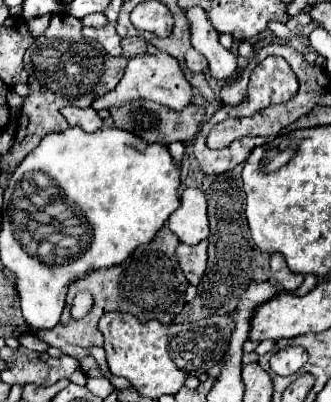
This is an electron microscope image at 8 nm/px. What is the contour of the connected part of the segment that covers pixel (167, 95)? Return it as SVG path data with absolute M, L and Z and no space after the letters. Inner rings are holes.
M157 53L157 55L137 55L133 57L133 61L129 61L129 65L125 67L125 75L121 77L119 85L105 93L101 99L93 101L93 109L111 109L111 107L121 107L129 101L137 101L137 99L149 99L155 103L161 103L173 111L181 111L187 105L191 105L193 99L193 89L189 85L189 81L185 79L183 71L179 69L177 59L169 57L167 53Z

